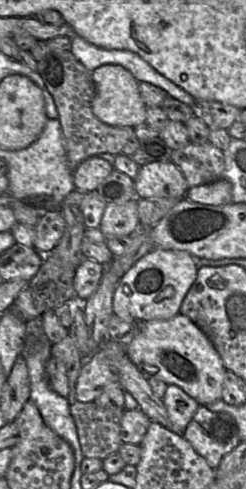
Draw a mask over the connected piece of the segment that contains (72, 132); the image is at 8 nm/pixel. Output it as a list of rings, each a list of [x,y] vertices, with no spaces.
[[[49,50],[37,62],[37,72],[43,79],[48,92],[53,97],[62,128],[63,146],[68,166],[72,172],[81,162],[101,153],[118,155],[122,148],[134,135],[134,128],[129,126],[110,126],[100,121],[92,111],[95,97],[95,85],[92,72],[76,59],[69,50]]]

